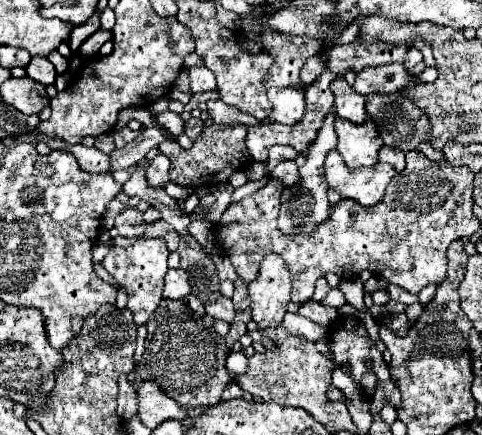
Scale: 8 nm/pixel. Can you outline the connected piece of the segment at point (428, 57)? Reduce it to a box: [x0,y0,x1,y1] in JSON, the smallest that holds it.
[412,38,435,67]

